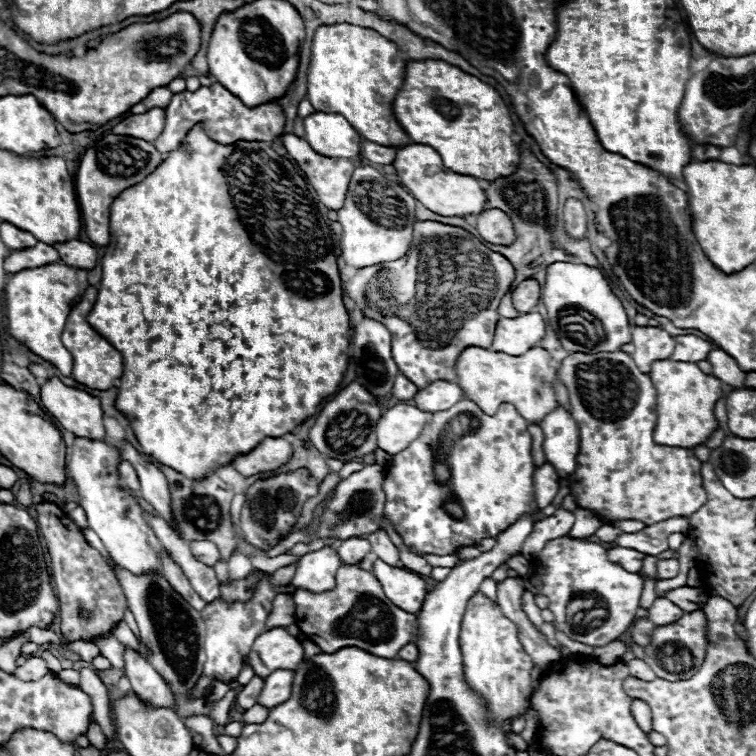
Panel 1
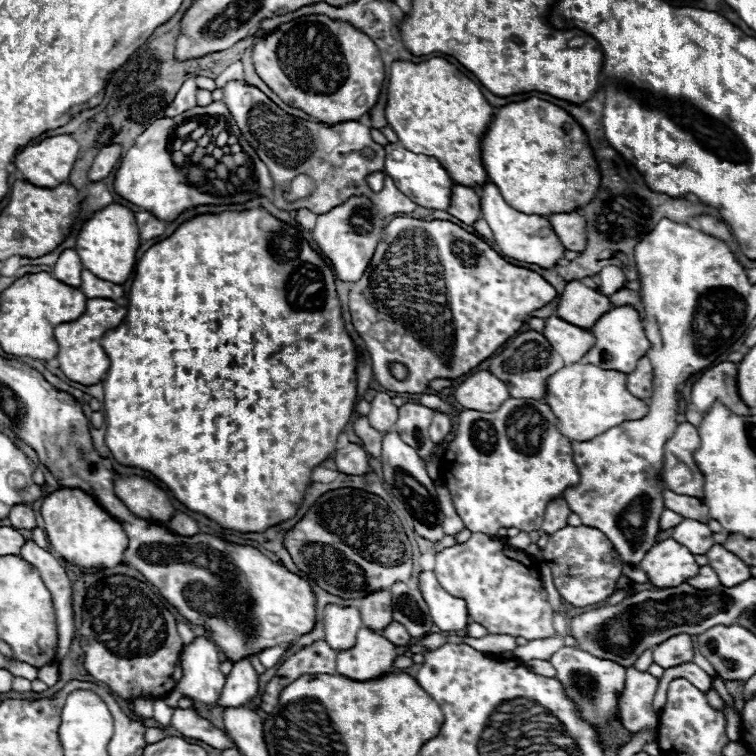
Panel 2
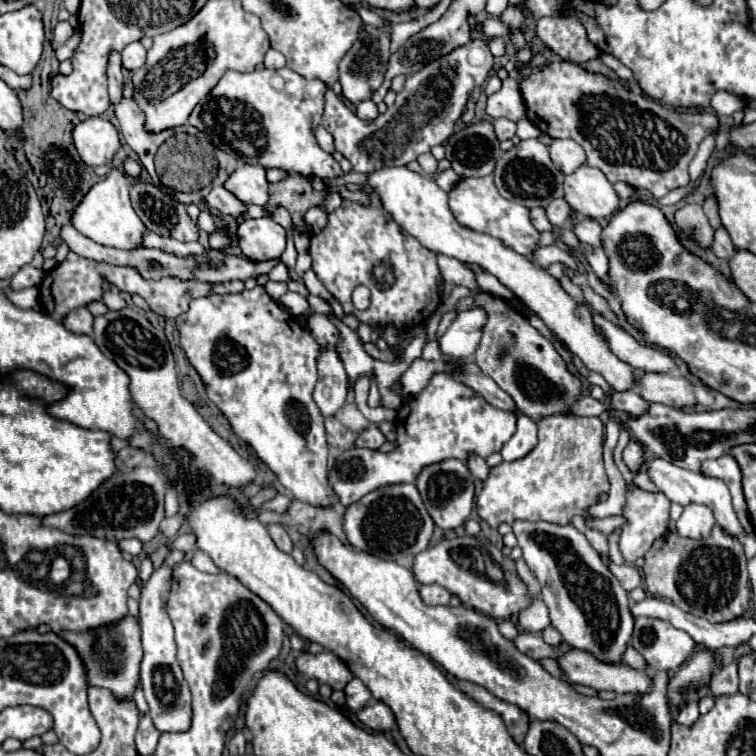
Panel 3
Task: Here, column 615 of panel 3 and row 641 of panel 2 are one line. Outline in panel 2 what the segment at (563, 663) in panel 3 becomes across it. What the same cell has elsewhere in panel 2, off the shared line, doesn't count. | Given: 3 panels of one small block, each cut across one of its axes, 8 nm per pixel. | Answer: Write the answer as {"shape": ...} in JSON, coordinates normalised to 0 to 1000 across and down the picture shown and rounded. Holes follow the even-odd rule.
{"shape":[[[897,839],[889,841],[884,847],[878,847],[876,852],[870,852],[862,860],[865,876],[876,884],[886,884],[886,881],[897,881],[905,876],[915,876],[918,870],[918,857],[915,857],[915,844],[910,839]]]}

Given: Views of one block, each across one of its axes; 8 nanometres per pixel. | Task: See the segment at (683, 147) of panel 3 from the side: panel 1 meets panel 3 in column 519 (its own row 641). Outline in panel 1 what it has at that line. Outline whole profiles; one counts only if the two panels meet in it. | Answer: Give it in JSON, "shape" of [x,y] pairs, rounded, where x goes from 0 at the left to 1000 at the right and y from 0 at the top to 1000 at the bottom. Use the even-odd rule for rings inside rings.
{"shape":[[[53,664],[48,667],[48,693],[61,714],[63,733],[66,733],[66,751],[69,751],[69,772],[74,780],[74,791],[79,799],[79,831],[87,849],[111,847],[135,836],[143,836],[153,828],[156,820],[161,820],[167,807],[167,788],[140,749],[138,738],[127,725],[122,725],[111,709],[108,701],[90,685],[87,677],[82,677],[74,667]],[[103,799],[108,799],[114,807],[124,807],[122,820],[103,817]]]}

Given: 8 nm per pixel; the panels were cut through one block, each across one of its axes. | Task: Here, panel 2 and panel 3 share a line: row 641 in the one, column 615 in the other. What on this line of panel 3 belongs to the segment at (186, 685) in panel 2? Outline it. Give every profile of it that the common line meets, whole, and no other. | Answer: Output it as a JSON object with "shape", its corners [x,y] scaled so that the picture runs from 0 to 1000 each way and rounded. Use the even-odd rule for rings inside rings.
{"shape":[[[775,217],[746,233],[746,265],[759,280],[778,288],[804,288],[820,267],[802,233]]]}

